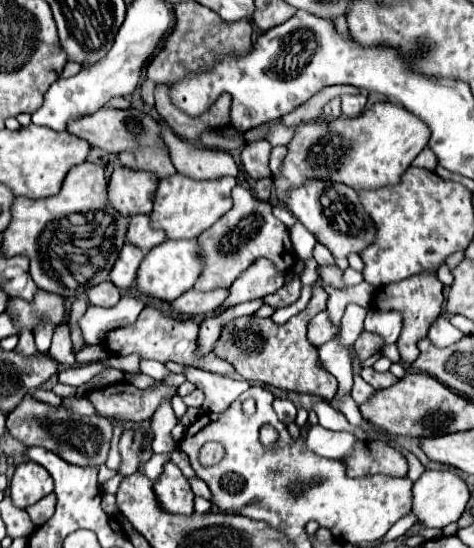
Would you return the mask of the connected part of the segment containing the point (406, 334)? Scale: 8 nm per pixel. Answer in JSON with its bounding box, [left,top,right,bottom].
[372,273,444,363]

